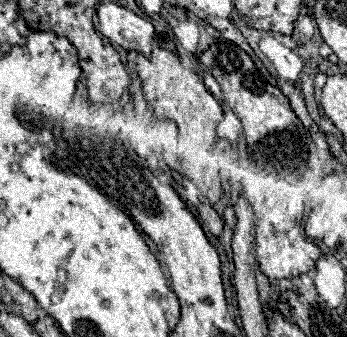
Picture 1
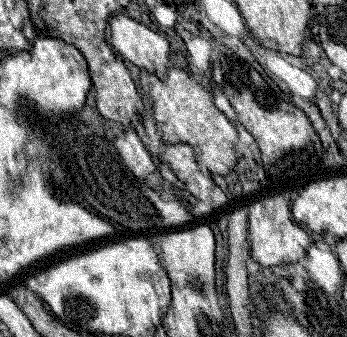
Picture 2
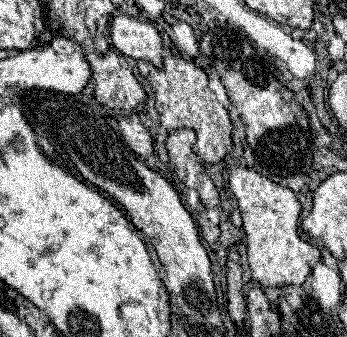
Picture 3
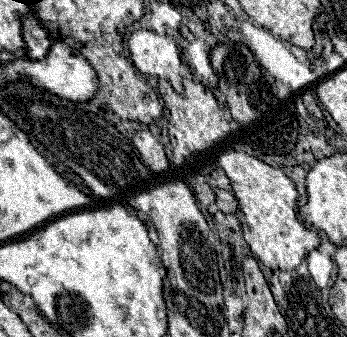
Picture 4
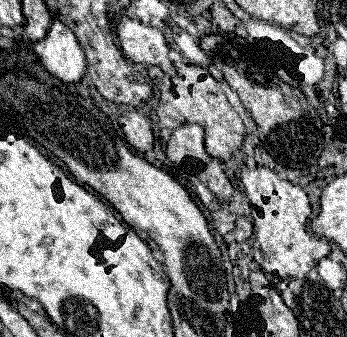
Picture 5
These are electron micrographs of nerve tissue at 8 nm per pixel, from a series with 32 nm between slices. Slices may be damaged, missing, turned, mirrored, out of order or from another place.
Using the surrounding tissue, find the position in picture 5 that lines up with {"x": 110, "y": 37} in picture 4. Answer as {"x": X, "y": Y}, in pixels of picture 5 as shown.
{"x": 97, "y": 18}

